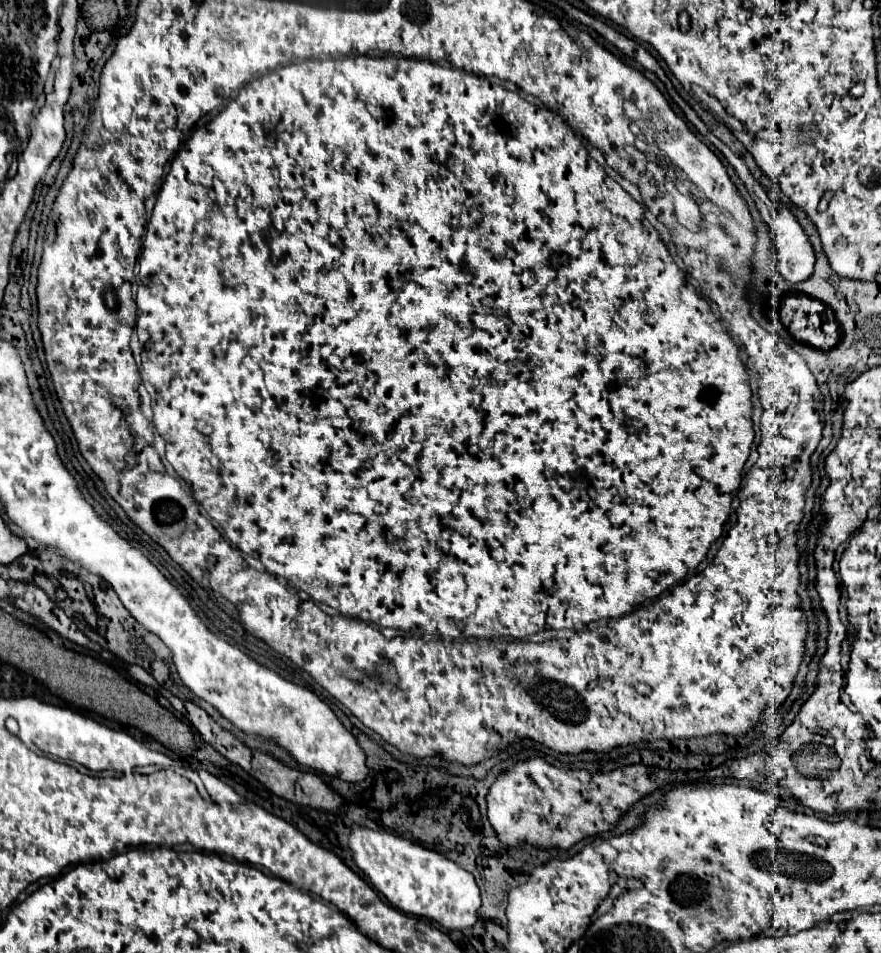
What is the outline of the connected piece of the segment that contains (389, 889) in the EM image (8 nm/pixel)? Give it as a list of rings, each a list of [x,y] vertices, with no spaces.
[[[361,825],[351,827],[349,847],[353,851],[355,865],[371,879],[373,887],[377,891],[381,891],[387,897],[387,901],[393,903],[397,909],[401,909],[405,913],[411,913],[411,915],[433,919],[445,929],[465,929],[465,927],[474,925],[477,920],[477,909],[481,906],[481,895],[473,875],[469,871],[461,869],[459,865],[455,865],[451,859],[443,857],[441,853],[429,851],[429,849],[425,849],[421,845],[415,845],[409,839],[397,837],[393,833],[373,831],[373,829],[361,827]]]

